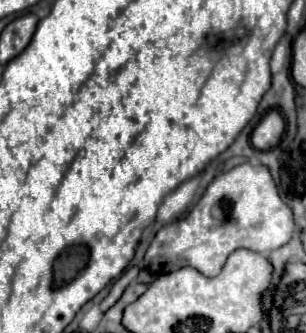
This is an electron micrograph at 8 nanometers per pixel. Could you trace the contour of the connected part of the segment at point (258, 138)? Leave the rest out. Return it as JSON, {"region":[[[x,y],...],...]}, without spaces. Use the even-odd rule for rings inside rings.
{"region":[[[272,108],[260,122],[258,126],[254,128],[250,140],[252,140],[252,146],[258,148],[258,150],[270,150],[270,148],[276,148],[280,138],[284,136],[284,116]]]}

